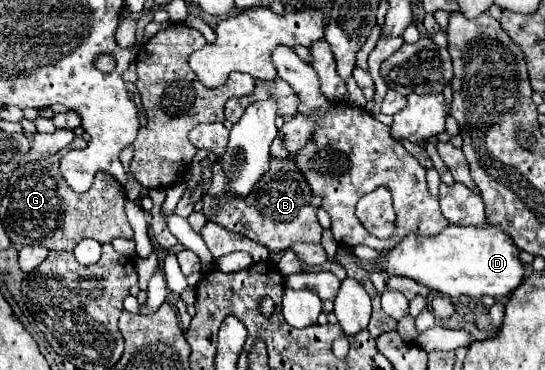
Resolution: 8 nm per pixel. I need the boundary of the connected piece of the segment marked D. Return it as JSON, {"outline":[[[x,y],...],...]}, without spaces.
{"outline":[[[449,224],[433,238],[411,234],[389,250],[387,256],[381,256],[379,264],[389,272],[389,276],[407,276],[449,298],[467,294],[473,300],[483,296],[493,296],[497,300],[509,298],[513,290],[521,286],[525,274],[519,248],[513,246],[513,240],[509,240],[501,228],[491,224],[483,224],[481,228]]]}

